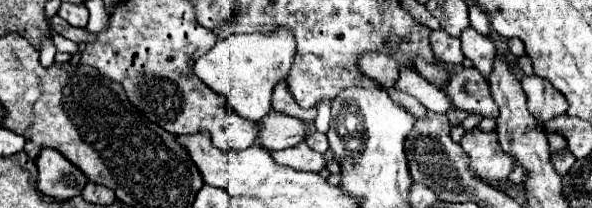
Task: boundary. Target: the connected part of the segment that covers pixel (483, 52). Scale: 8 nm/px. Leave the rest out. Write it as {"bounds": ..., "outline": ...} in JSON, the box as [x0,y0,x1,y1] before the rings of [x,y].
{"bounds":[460,27,496,77],"outline":[[[466,27],[460,35],[460,41],[462,41],[464,57],[474,63],[474,67],[482,73],[482,77],[488,77],[496,57],[496,47],[492,37],[482,35],[472,27]]]}

